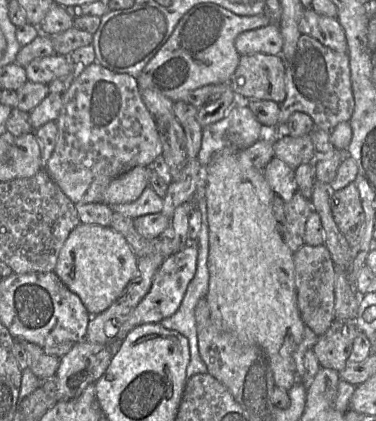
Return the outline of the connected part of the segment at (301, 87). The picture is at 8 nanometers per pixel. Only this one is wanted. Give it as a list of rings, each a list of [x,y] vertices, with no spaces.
[[[301,34],[293,58],[286,63],[285,91],[286,97],[279,105],[278,124],[267,132],[273,138],[282,132],[284,124],[294,112],[306,113],[312,118],[314,128],[326,131],[349,121],[354,110],[354,98],[347,52],[336,52],[315,38]]]

